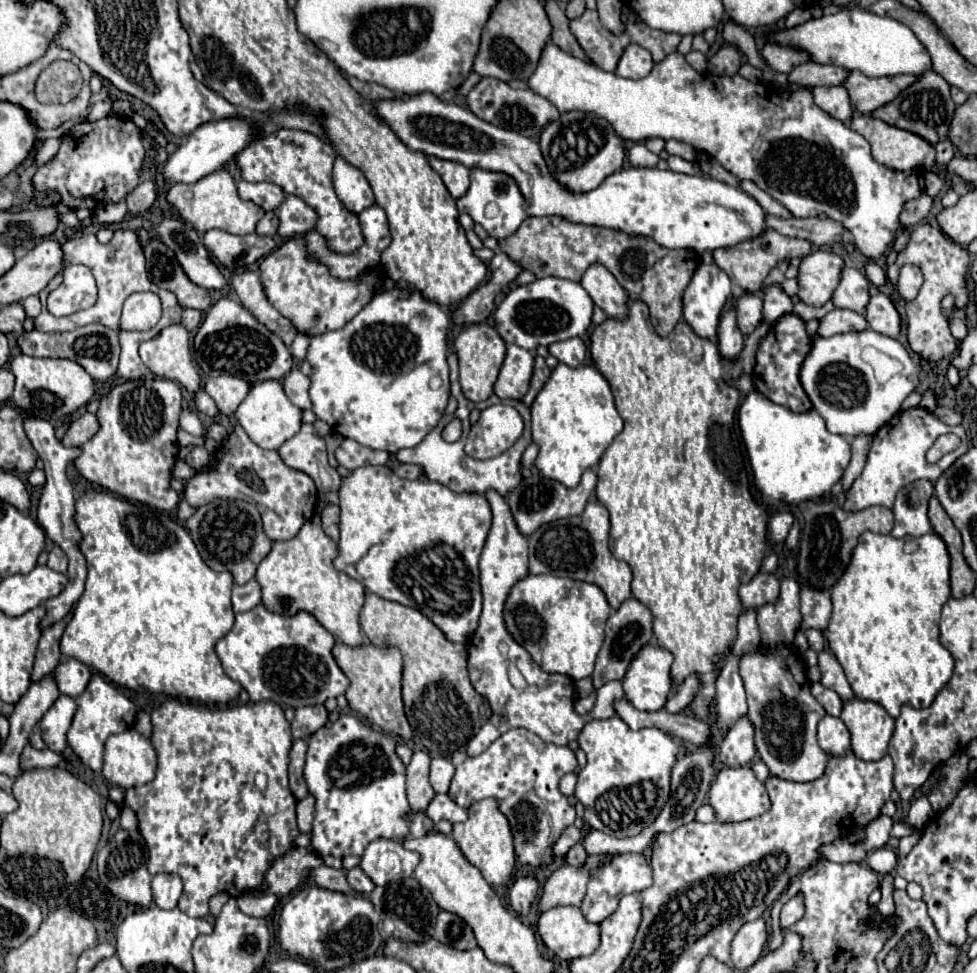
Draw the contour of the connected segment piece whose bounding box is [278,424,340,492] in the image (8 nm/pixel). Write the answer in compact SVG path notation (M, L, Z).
M302 424L300 432L278 448L280 458L288 468L308 474L320 492L336 492L340 474L330 466L326 442L312 424Z

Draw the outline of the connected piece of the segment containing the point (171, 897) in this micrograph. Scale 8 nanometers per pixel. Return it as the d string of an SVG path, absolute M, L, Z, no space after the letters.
M156 874L152 876L152 892L156 906L170 910L182 896L182 880L176 874Z

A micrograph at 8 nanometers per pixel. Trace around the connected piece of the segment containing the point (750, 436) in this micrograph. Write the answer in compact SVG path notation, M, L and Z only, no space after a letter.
M756 390L744 396L738 410L738 426L748 448L754 484L762 500L778 510L820 498L842 478L850 462L850 444L842 436L828 432L816 410L796 414L772 404Z

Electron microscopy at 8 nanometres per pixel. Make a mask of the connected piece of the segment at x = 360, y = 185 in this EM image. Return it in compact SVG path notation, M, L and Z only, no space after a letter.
M338 156L334 162L334 188L338 198L350 212L360 214L374 204L374 194L368 180L356 166L348 164L342 156Z

